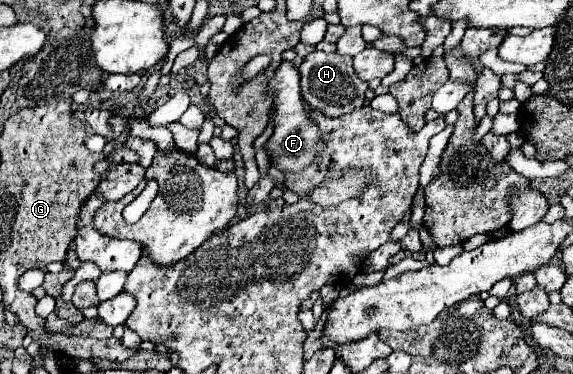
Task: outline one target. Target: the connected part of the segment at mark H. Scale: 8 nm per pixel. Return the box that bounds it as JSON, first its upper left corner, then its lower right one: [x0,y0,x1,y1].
[300,50,368,116]

